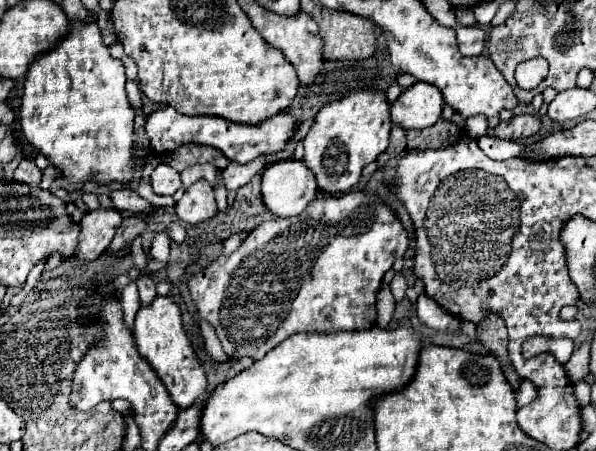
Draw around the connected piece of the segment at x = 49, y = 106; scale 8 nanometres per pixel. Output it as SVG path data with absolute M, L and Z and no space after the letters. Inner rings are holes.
M74 22L68 36L50 52L42 54L30 64L24 82L24 96L20 106L20 124L28 142L48 158L50 166L62 172L62 178L74 184L94 180L100 186L112 182L130 184L134 180L134 110L128 102L124 66L110 56L96 22Z

